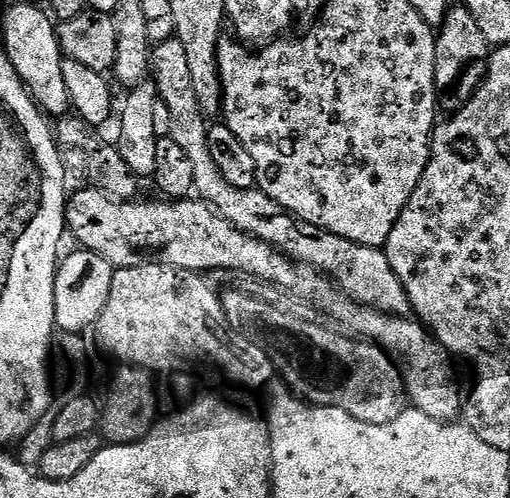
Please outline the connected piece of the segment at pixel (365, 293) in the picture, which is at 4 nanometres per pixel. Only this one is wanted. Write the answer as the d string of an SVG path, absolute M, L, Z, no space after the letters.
M172 39L156 46L151 58L153 80L159 89L159 99L165 103L165 107L169 107L172 115L171 138L175 140L177 147L185 150L185 155L189 155L193 162L195 193L202 200L243 233L269 243L300 265L308 265L320 273L327 274L357 304L368 305L378 313L400 319L406 318L412 312L411 299L382 248L358 245L341 235L333 235L333 231L325 231L313 223L305 223L300 217L294 217L288 209L281 207L281 203L269 199L269 195L265 195L258 187L233 187L229 179L221 175L221 167L217 167L215 157L211 153L213 137L212 134L207 134L209 117L203 112L201 103L197 101L197 94L193 91L193 78L185 47L178 39Z

